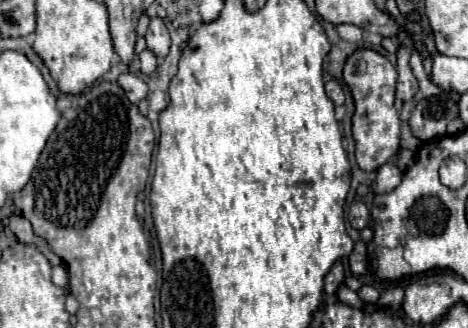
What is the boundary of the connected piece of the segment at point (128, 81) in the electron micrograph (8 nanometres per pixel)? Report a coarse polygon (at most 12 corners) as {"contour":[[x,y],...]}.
{"contour":[[132,72],[120,74],[116,82],[132,104],[148,96],[148,86]]}

